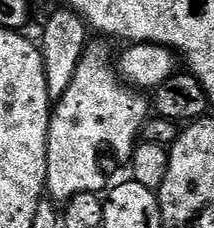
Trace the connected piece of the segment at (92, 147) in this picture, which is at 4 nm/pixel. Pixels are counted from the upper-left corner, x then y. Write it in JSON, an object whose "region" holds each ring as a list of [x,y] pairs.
{"region":[[[95,42],[88,43],[87,48],[83,51],[81,62],[77,66],[77,74],[73,74],[73,82],[69,82],[69,90],[65,90],[65,94],[54,105],[51,113],[51,125],[49,126],[49,134],[47,135],[47,187],[46,195],[55,202],[66,202],[69,198],[73,198],[73,194],[81,194],[82,192],[106,193],[109,188],[107,184],[107,172],[111,172],[115,168],[115,164],[126,165],[131,159],[131,155],[135,153],[135,146],[140,139],[143,124],[149,119],[149,100],[147,100],[142,91],[136,90],[123,83],[118,71],[113,67],[113,60],[107,57],[107,52],[101,45]]]}

